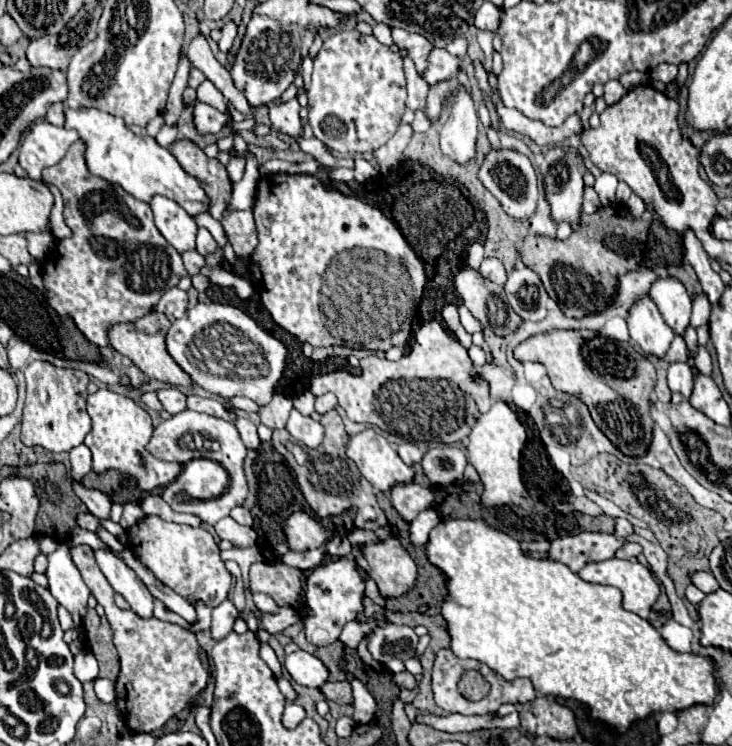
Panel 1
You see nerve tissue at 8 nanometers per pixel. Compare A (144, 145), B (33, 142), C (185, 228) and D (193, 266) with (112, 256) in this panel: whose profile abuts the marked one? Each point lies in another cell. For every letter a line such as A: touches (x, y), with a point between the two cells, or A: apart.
A: touches (106, 179)
B: touches (58, 161)
C: touches (159, 231)
D: touches (183, 264)

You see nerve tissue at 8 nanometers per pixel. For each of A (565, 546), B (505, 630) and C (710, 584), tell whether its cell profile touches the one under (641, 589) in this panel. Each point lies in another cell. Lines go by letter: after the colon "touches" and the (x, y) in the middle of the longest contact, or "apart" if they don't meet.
A: touches (594, 562)
B: touches (621, 593)
C: apart

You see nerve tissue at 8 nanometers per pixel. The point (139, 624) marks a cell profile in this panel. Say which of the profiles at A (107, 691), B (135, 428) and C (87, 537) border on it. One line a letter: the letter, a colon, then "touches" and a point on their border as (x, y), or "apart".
A: touches (115, 691)
B: apart
C: touches (84, 544)

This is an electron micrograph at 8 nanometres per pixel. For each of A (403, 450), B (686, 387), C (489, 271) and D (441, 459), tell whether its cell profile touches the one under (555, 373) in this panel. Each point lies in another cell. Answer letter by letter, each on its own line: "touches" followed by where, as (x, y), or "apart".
A: apart
B: touches (666, 379)
C: apart
D: apart

